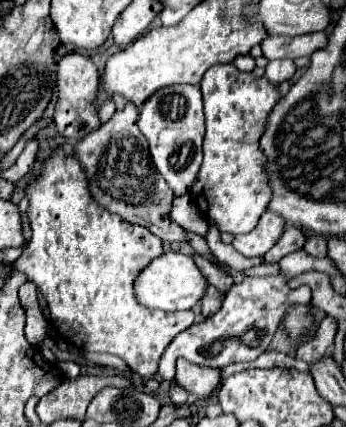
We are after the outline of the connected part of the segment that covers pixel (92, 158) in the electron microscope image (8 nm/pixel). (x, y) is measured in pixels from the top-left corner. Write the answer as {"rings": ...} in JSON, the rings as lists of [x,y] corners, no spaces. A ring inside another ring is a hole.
{"rings":[[[128,102],[122,110],[116,110],[114,116],[100,130],[76,142],[76,158],[86,170],[92,198],[112,214],[118,214],[132,224],[148,228],[160,240],[188,242],[186,232],[170,216],[174,194],[168,188],[164,176],[156,170],[148,150],[148,142],[138,130],[136,122],[138,108]]]}

